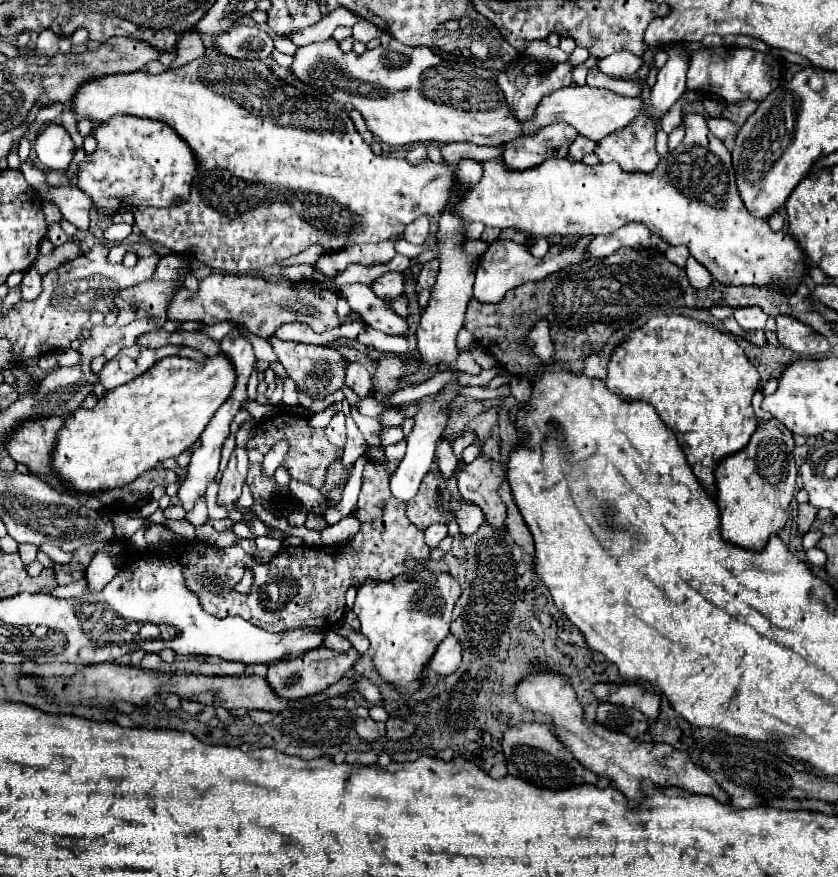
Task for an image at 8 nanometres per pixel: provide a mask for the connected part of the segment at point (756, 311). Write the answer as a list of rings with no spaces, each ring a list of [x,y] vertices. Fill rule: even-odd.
[[[746,306],[746,308],[734,308],[734,318],[744,330],[762,330],[768,316],[756,306],[752,308]]]

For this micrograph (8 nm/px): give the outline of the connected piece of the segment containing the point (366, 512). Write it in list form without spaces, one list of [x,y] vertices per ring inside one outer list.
[[[366,464],[358,506],[352,512],[360,522],[372,522],[374,518],[382,516],[382,504],[386,502],[386,498],[390,498],[388,482],[390,480],[384,464]]]

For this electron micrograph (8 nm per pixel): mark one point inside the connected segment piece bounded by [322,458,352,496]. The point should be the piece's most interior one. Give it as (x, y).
(336, 475)

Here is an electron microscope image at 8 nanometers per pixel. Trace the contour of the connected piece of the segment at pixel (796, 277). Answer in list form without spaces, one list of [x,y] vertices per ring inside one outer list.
[[[683,112],[686,122],[686,136],[682,144],[660,160],[652,174],[628,174],[622,172],[618,164],[598,164],[586,166],[568,158],[548,158],[542,166],[534,170],[506,170],[502,158],[480,162],[484,174],[474,188],[466,190],[452,206],[454,214],[464,222],[482,222],[492,228],[516,228],[534,238],[548,236],[598,236],[610,234],[628,222],[644,222],[652,234],[662,240],[676,244],[686,244],[690,254],[708,268],[708,272],[722,284],[732,286],[762,286],[770,290],[794,292],[808,276],[810,264],[806,262],[806,252],[798,246],[794,236],[786,232],[774,232],[766,218],[754,218],[738,194],[734,166],[730,162],[730,152],[724,142],[714,138],[698,112]]]

